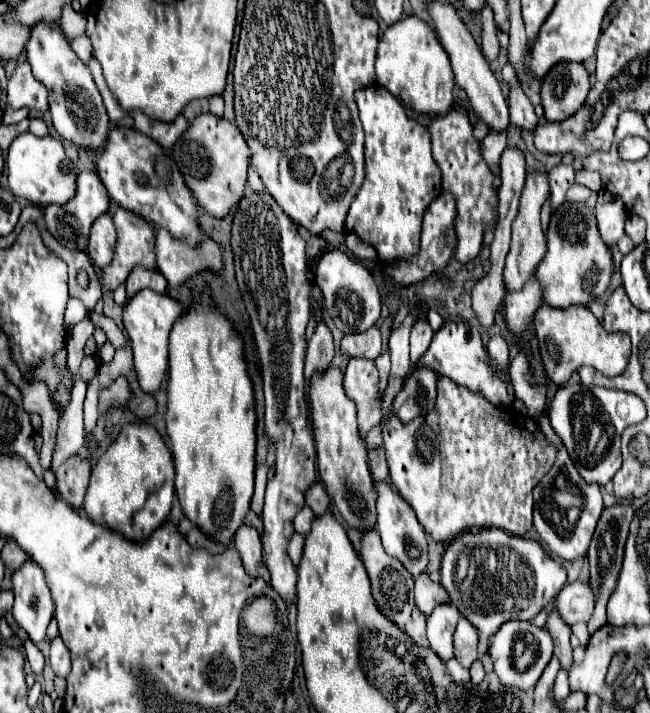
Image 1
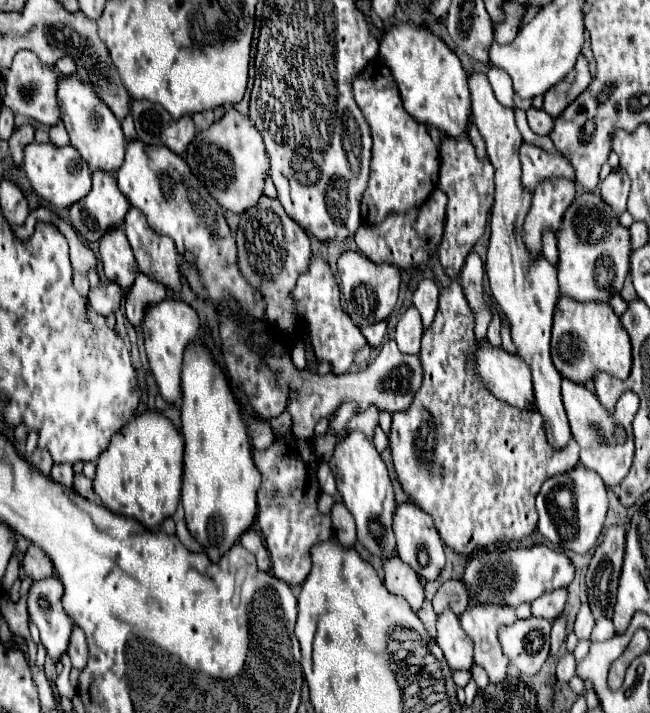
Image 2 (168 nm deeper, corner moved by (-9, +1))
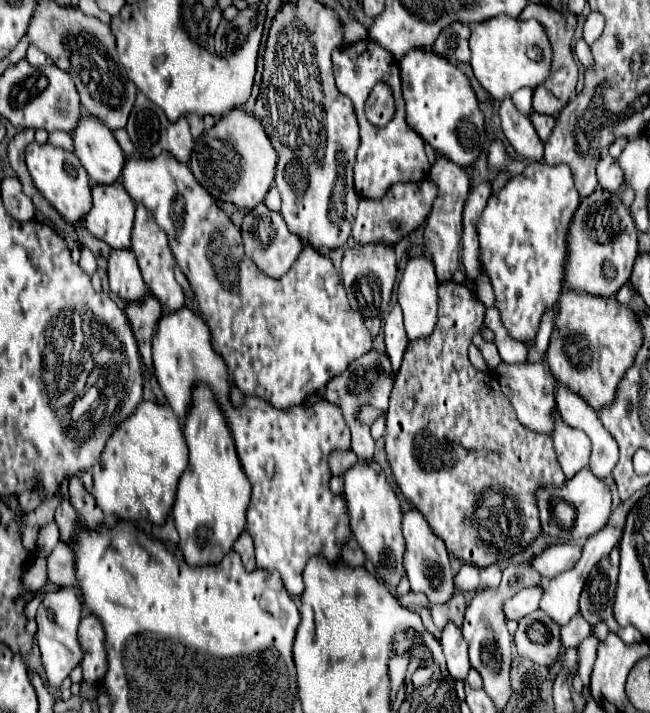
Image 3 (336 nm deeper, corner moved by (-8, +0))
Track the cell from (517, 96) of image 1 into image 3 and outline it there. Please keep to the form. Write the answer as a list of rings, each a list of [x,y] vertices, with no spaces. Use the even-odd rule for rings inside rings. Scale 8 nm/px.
[[[531,113],[531,121],[535,125],[535,131],[539,135],[539,139],[545,143],[547,137],[549,137],[549,131],[553,129],[555,125],[555,117],[551,115],[541,115],[541,113]]]

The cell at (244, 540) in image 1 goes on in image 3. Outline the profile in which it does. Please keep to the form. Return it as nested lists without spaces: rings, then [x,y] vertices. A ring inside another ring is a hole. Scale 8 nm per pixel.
[[[243,531],[237,541],[233,543],[233,549],[241,555],[241,561],[243,561],[243,567],[247,571],[253,571],[255,569],[255,555],[253,555],[253,545],[251,545],[251,537]]]

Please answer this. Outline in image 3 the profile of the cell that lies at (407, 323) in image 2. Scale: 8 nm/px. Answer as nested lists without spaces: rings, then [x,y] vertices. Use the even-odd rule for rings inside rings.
[[[395,305],[391,309],[391,313],[387,315],[387,319],[385,319],[383,339],[385,339],[385,353],[387,353],[389,361],[391,361],[393,371],[397,373],[399,365],[401,365],[401,359],[403,359],[403,353],[405,353],[405,347],[409,343],[407,333],[403,329],[403,315],[401,315],[399,305]]]

